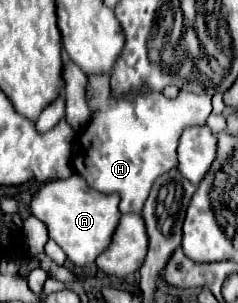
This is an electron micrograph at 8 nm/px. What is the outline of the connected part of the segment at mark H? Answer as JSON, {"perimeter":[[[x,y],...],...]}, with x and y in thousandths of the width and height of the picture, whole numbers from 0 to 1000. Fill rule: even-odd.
{"perimeter":[[[454,244],[370,251],[370,343],[387,389],[319,455],[319,568],[412,634],[496,634],[513,706],[597,700],[639,601],[739,554],[739,488],[773,422],[857,416],[891,370],[874,310],[807,310],[790,297],[765,297],[731,330],[681,304],[546,310],[513,330],[471,330]]]}

